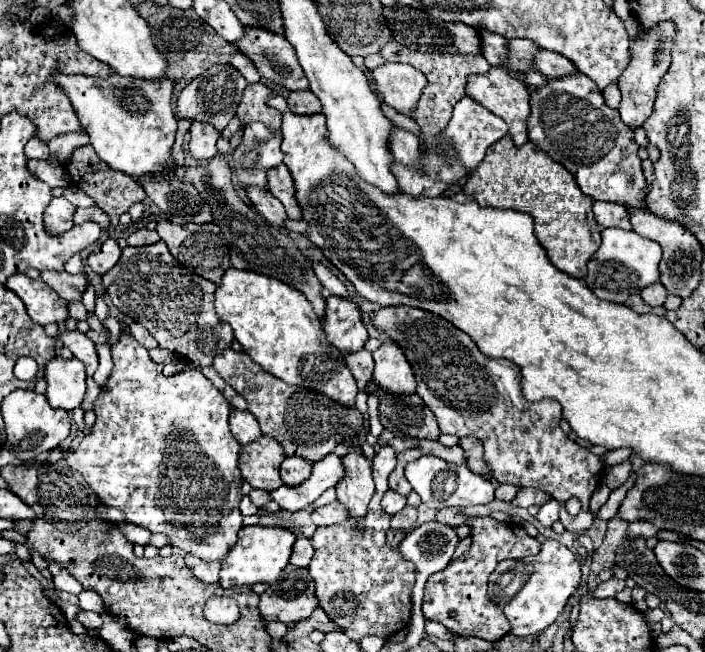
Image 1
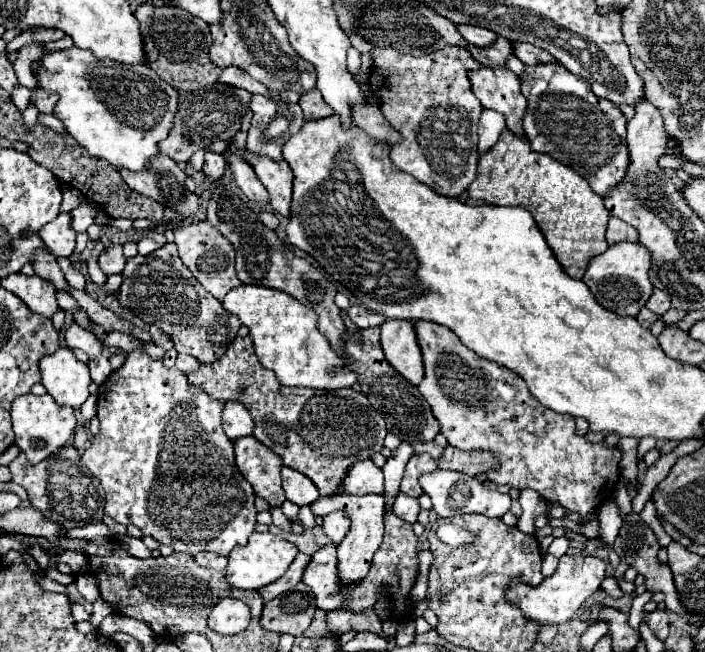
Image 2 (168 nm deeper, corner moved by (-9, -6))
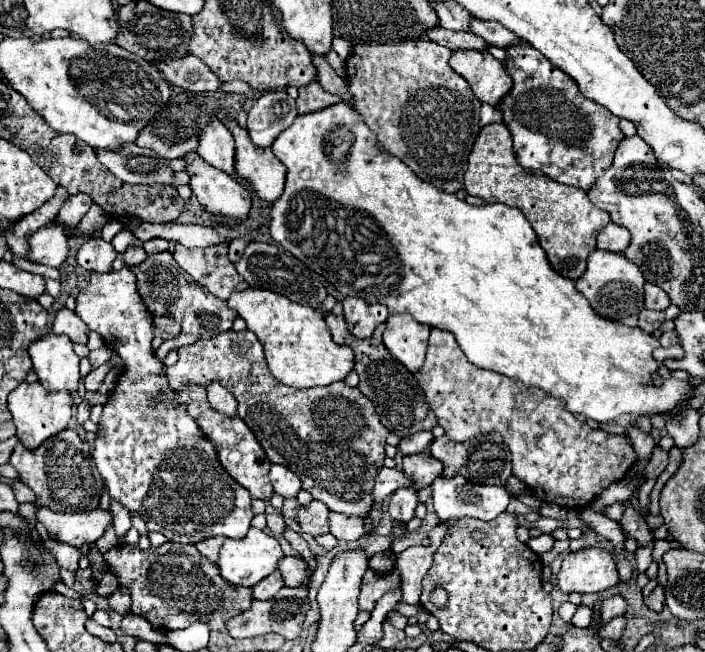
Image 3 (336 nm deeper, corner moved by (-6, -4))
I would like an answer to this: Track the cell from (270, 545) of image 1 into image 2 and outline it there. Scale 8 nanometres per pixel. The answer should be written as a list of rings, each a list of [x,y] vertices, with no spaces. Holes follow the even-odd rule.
[[[253,532],[247,546],[237,546],[235,550],[231,550],[229,568],[227,568],[227,582],[235,588],[259,590],[261,586],[267,586],[267,584],[279,580],[287,572],[289,564],[295,560],[297,552],[299,550],[295,544],[291,544],[287,540],[279,540],[271,532]]]

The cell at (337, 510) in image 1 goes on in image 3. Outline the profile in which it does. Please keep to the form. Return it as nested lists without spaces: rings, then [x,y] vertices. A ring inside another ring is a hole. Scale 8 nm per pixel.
[[[330,512],[330,534],[334,534],[338,540],[354,542],[366,534],[364,518]]]

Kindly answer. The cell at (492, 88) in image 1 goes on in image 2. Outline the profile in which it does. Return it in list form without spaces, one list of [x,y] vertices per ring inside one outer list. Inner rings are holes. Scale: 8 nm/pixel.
[[[507,68],[499,70],[471,70],[469,80],[473,94],[479,98],[483,108],[497,110],[505,116],[507,128],[517,136],[525,138],[523,132],[523,114],[527,110],[527,100],[521,94],[521,80]]]

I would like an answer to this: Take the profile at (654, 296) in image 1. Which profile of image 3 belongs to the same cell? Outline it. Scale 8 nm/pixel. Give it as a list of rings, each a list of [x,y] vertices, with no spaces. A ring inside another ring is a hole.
[[[650,282],[644,284],[644,302],[646,302],[648,310],[666,310],[670,306],[666,292]]]

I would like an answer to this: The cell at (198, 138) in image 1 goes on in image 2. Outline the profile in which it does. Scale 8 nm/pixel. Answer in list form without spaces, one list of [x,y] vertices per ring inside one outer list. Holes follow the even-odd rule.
[[[207,152],[205,164],[203,164],[203,172],[207,176],[211,176],[213,180],[219,180],[223,176],[223,172],[225,172],[225,160],[223,160],[223,156],[217,154],[217,152]]]

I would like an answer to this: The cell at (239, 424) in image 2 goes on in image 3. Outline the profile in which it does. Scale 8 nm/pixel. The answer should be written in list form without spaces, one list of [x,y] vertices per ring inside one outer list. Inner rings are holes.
[[[210,382],[206,390],[208,390],[208,402],[212,408],[216,408],[226,416],[236,416],[236,398],[226,386],[222,386],[220,382]]]

